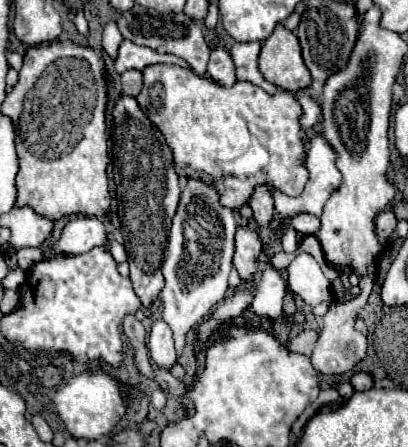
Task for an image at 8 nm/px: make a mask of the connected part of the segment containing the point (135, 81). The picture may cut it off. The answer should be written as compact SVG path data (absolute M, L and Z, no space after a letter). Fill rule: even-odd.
M127 70L121 74L121 82L123 82L123 92L129 96L137 96L141 92L141 72L139 70Z

